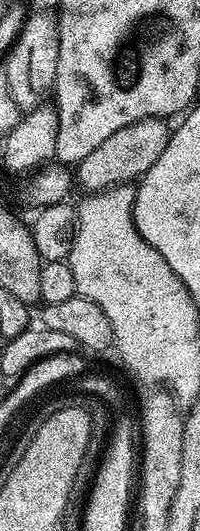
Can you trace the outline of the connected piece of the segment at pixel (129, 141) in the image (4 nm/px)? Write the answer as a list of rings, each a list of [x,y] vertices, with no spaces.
[[[144,118],[119,128],[108,140],[103,140],[99,148],[93,149],[86,158],[75,166],[75,178],[83,189],[88,191],[108,190],[111,186],[123,186],[136,183],[163,156],[171,133],[170,123],[164,118]]]

